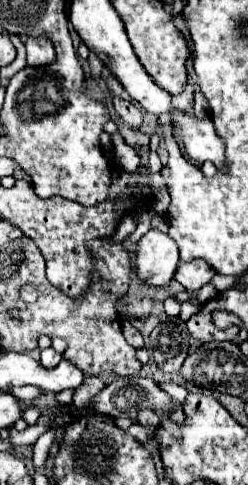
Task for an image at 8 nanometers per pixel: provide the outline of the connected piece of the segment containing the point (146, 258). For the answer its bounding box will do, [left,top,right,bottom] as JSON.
[136,230,178,286]

